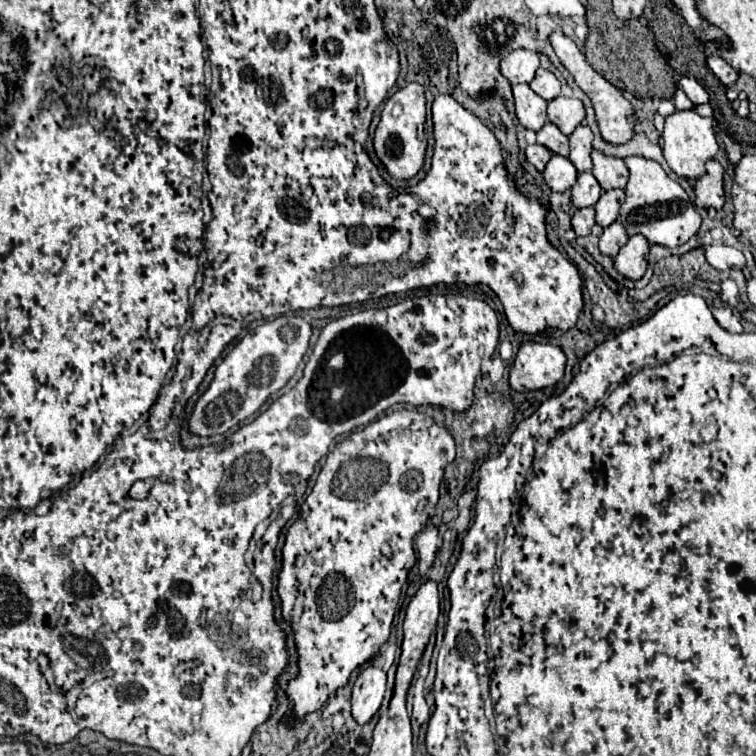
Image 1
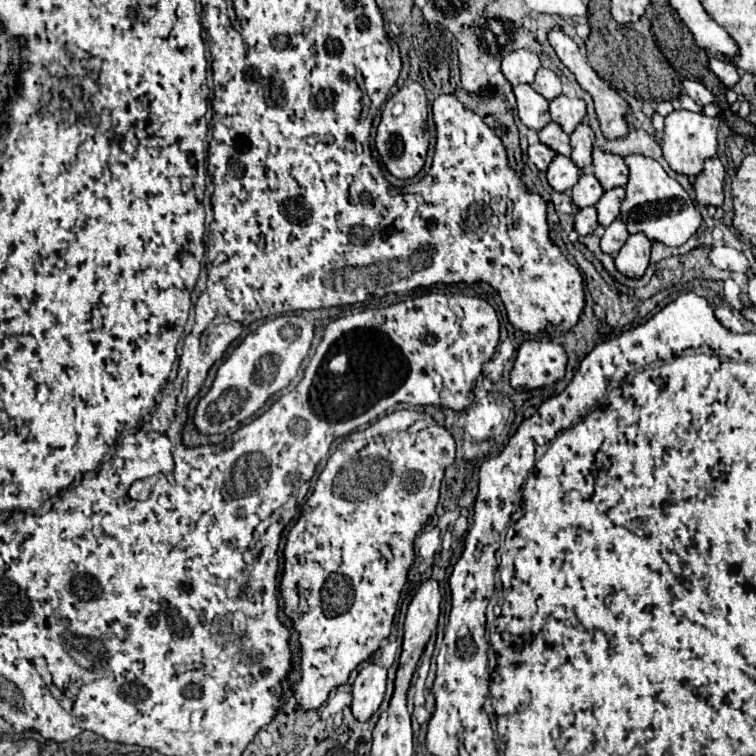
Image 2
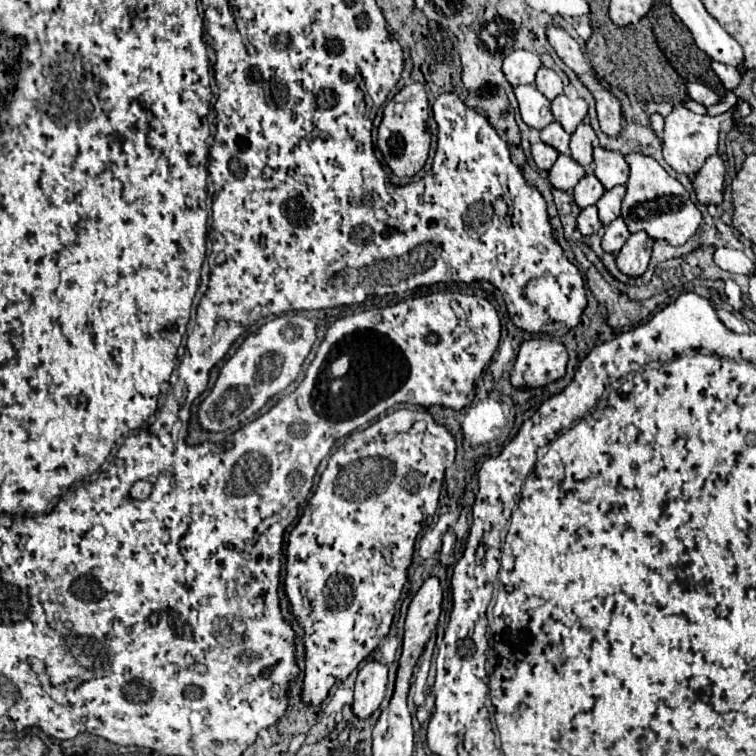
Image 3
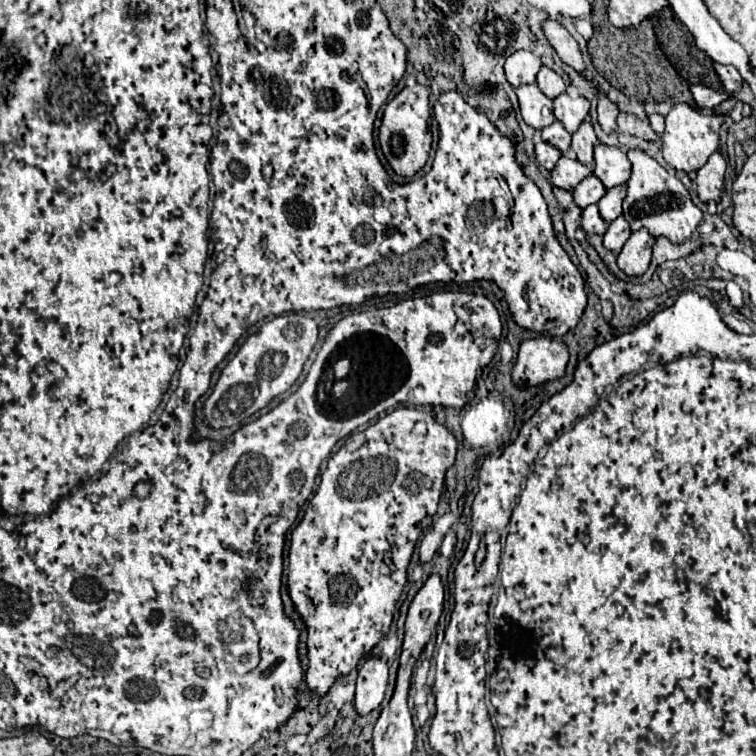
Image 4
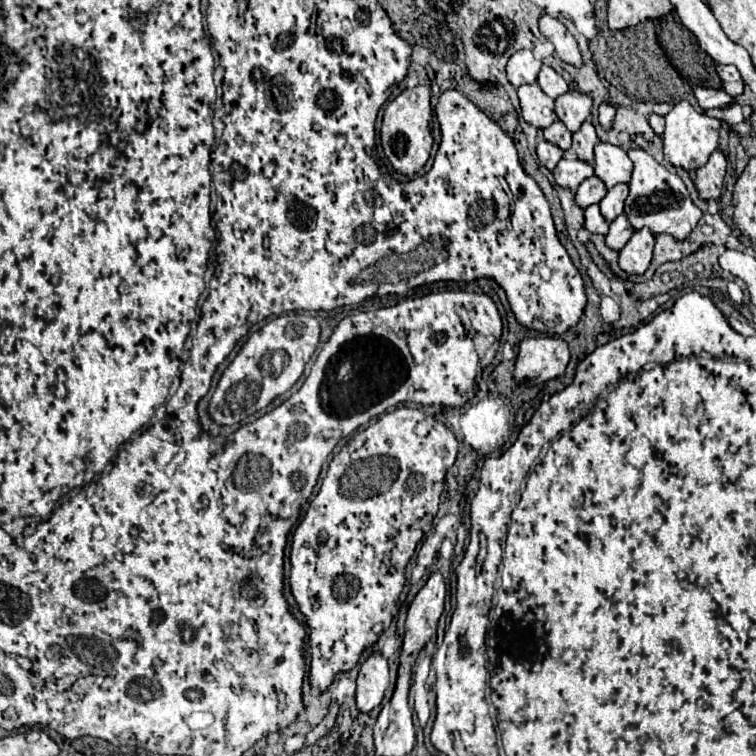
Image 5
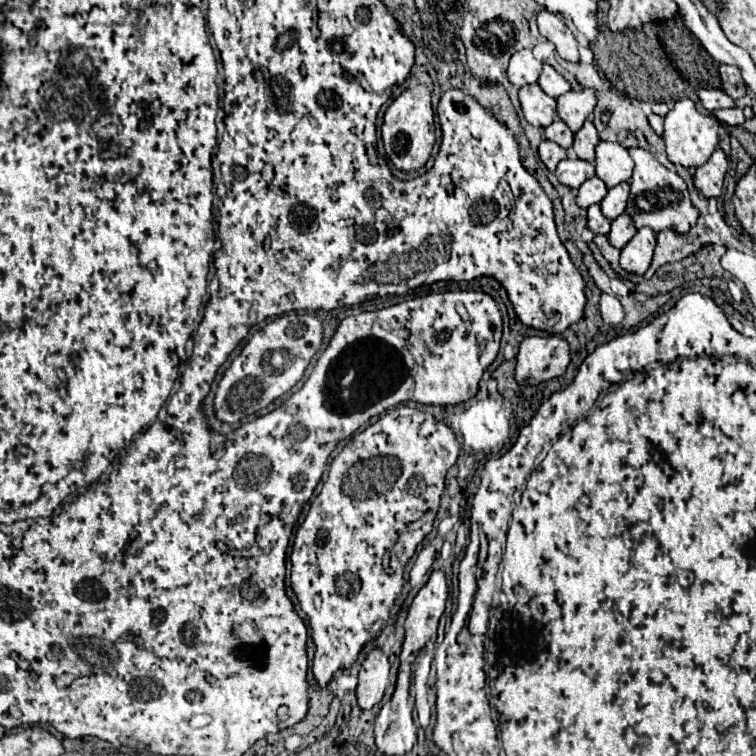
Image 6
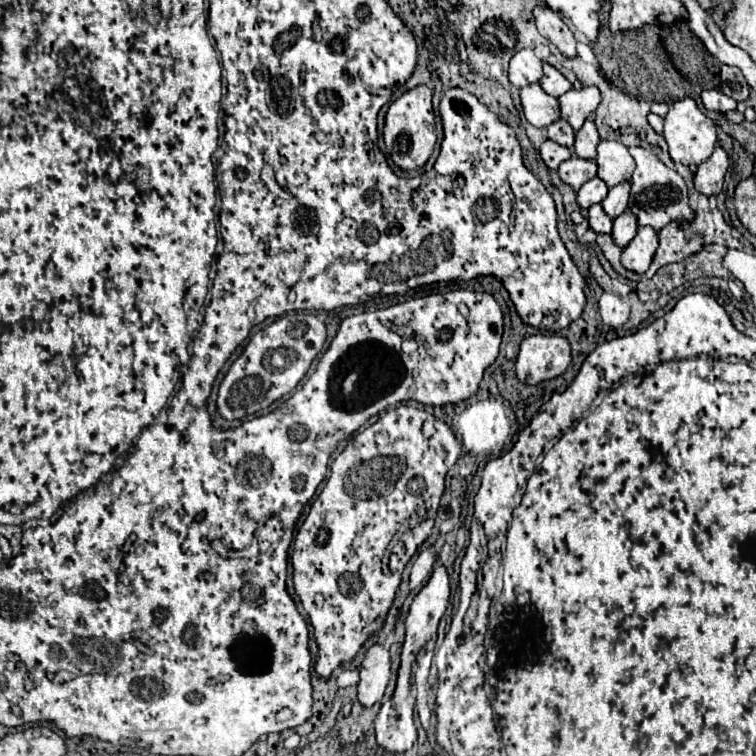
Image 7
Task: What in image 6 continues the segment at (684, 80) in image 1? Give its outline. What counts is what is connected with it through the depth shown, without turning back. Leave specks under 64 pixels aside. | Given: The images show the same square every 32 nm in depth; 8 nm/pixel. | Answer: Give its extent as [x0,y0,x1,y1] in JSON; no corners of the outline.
[698,88,736,110]

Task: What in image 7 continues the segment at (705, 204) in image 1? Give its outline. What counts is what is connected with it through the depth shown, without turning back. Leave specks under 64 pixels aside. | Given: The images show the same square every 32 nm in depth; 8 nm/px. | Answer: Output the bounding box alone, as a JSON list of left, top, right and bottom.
[694,144,728,196]

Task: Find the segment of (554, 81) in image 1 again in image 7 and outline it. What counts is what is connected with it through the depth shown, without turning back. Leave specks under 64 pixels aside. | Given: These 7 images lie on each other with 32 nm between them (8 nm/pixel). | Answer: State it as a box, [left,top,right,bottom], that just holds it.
[540,64,572,98]

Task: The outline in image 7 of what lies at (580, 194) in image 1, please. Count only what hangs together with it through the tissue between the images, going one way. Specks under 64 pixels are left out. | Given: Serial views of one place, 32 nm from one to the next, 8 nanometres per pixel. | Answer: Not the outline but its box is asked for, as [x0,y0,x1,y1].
[578,176,608,208]

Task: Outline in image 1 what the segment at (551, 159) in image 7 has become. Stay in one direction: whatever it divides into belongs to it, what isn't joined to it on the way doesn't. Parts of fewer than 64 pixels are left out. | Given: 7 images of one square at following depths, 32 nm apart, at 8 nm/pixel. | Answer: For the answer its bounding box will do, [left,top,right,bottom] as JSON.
[524,144,552,172]

